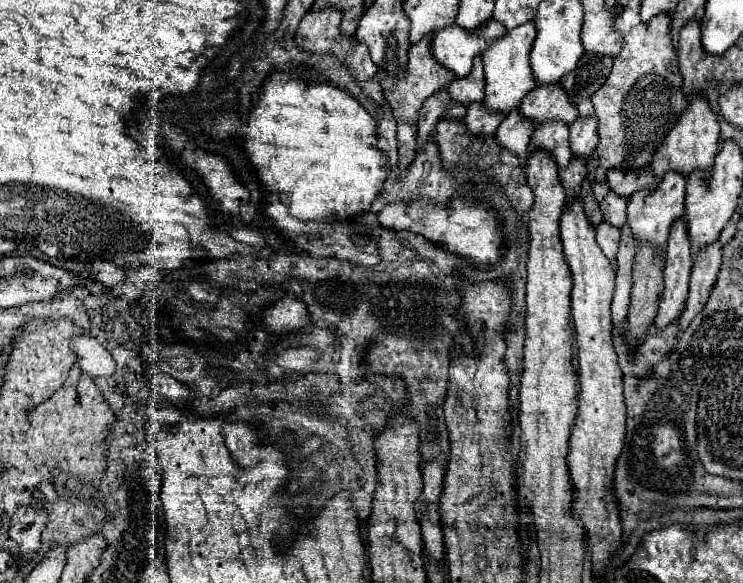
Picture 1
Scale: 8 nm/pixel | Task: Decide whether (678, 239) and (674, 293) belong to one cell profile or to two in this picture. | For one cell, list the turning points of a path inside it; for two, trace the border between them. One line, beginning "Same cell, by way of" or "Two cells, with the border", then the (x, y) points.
Same cell, by way of (685, 261), (678, 290)

